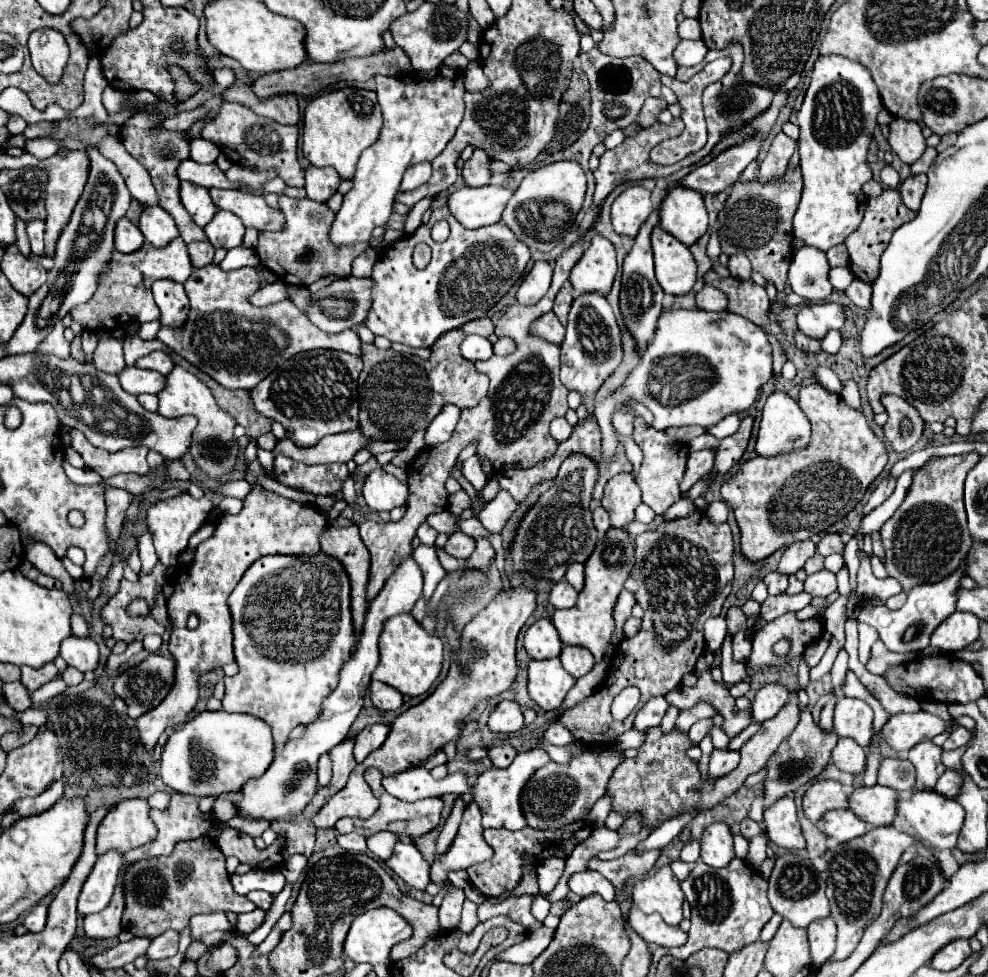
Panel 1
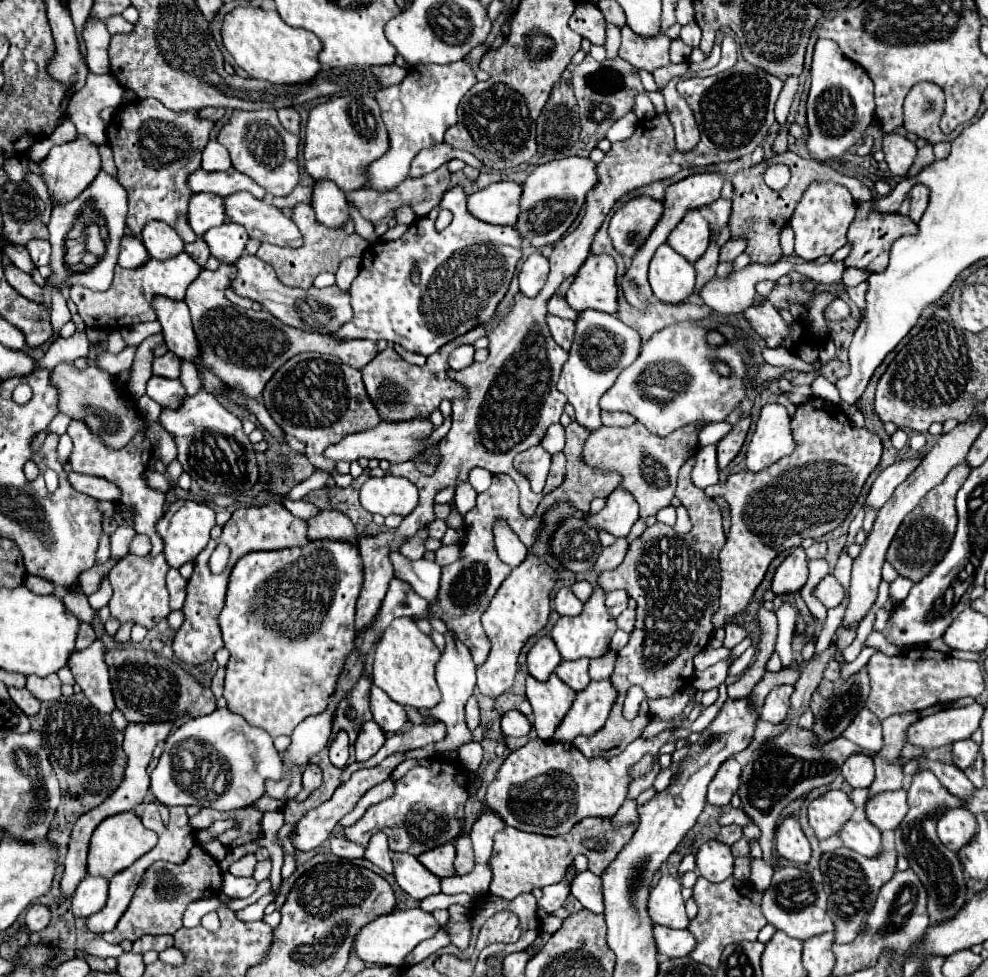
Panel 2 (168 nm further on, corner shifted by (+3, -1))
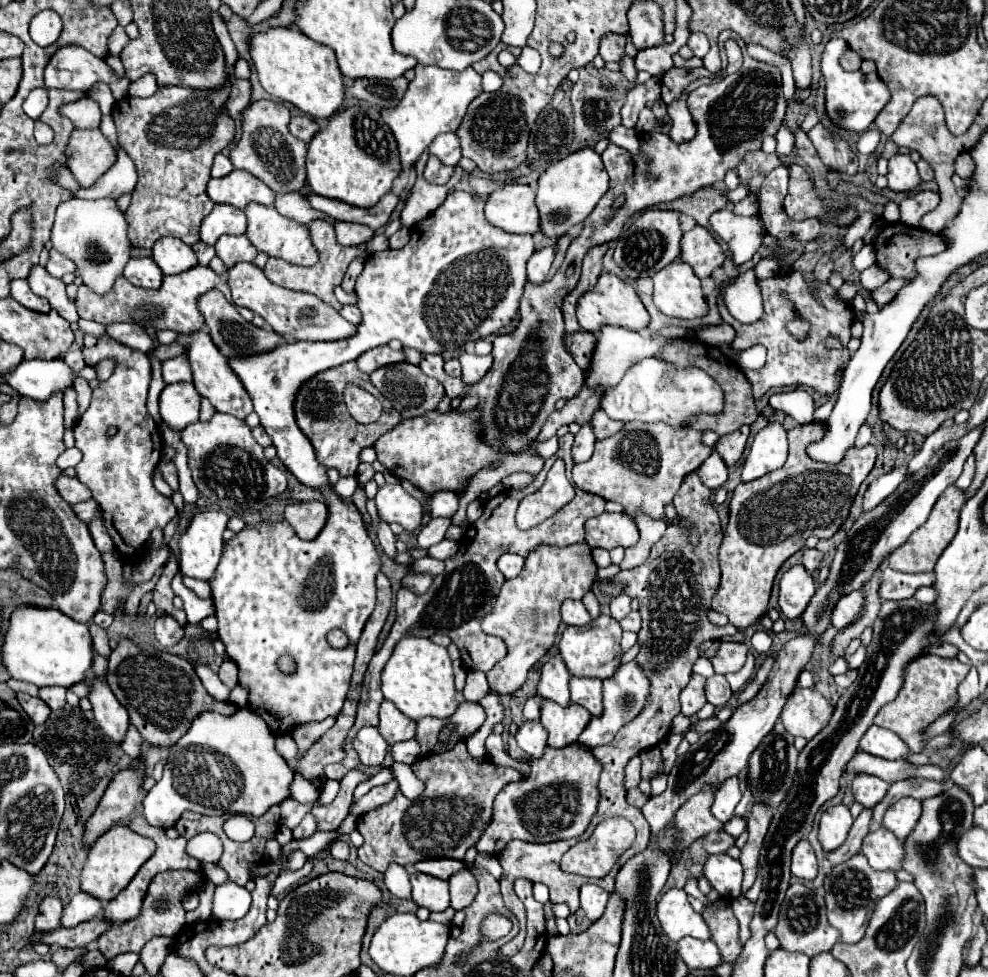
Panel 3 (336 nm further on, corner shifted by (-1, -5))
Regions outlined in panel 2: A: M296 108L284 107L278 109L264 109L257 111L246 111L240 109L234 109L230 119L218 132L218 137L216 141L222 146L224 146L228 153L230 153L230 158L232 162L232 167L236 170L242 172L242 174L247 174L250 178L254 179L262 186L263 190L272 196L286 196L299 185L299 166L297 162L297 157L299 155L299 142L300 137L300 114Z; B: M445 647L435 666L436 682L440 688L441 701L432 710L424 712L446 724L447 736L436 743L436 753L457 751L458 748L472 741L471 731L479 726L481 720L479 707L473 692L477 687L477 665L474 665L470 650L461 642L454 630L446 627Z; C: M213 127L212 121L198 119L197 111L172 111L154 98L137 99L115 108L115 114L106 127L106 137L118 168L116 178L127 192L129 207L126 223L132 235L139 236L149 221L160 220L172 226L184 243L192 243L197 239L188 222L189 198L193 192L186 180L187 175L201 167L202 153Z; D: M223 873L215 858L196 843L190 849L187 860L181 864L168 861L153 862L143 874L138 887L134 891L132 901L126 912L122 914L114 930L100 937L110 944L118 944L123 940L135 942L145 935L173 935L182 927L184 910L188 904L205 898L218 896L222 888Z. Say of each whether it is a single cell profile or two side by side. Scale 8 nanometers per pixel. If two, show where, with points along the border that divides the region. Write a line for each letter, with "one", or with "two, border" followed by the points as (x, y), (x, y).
A: two, border (277, 111), (278, 120), (289, 131), (297, 135)
B: two, border (472, 694), (464, 707), (464, 721), (470, 731)
C: one
D: one

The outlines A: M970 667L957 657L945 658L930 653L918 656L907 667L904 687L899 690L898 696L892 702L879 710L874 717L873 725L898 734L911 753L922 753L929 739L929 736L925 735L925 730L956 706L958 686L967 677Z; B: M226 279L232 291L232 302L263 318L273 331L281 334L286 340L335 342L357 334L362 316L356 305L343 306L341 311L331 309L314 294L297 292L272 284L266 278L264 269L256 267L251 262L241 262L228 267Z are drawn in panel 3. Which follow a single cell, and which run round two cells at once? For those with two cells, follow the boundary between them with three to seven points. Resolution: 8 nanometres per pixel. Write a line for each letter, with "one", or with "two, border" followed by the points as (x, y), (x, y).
A: one
B: two, border (340, 311), (339, 313), (343, 317), (357, 326)

